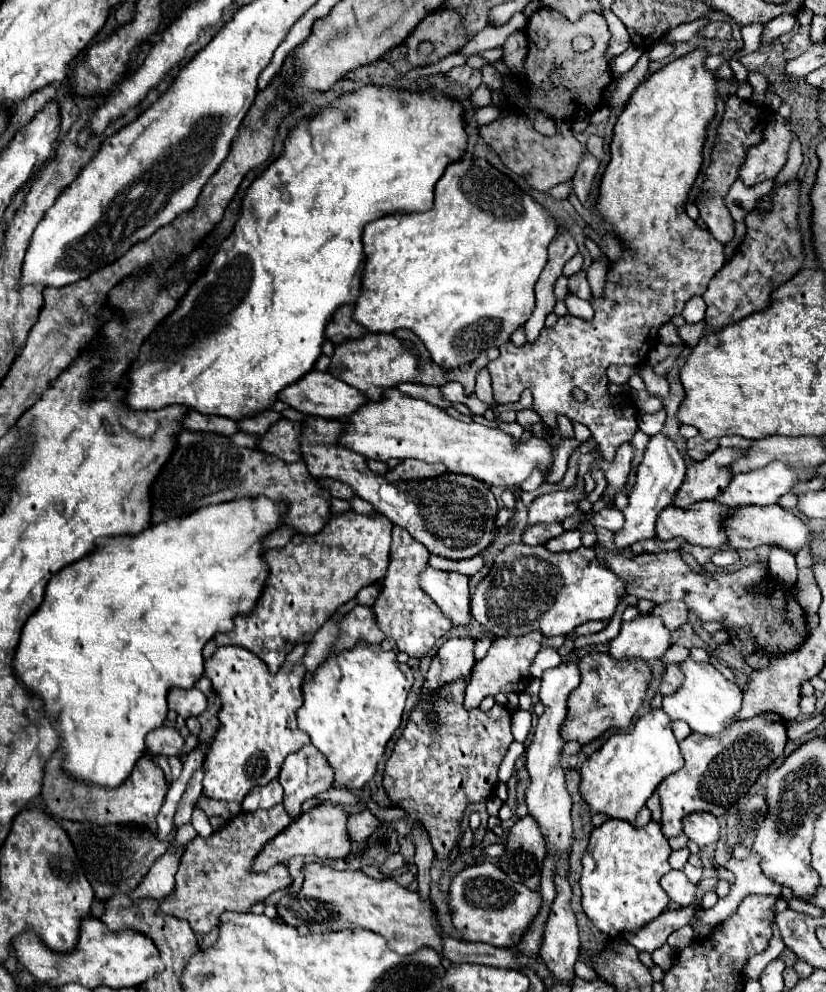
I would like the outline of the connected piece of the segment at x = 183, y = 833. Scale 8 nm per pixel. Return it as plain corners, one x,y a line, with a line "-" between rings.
186,823
186,825
178,827
178,831
176,831
176,835
174,835
174,841
170,843
170,849
174,849
174,847
182,847
182,849
184,849
194,837
196,837
194,827
192,827
190,823

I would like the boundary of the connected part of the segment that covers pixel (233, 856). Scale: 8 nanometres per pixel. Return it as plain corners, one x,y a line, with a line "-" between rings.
276,805
270,811
240,811
238,817
226,821
226,825
214,831
210,837
196,837
184,851
180,869
176,873
174,897
170,895
162,905
162,913
172,913
178,919
186,919
196,935
210,933
220,923
220,915
226,911
248,911
254,903
264,901
270,893
292,885
288,865
276,865
266,873
254,873
252,863
262,847
274,839
282,829
292,823
284,805

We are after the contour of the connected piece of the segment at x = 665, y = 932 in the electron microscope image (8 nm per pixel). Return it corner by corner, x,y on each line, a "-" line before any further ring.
682,907
676,911
664,911
654,921
644,925
638,933
628,935
626,939
636,945
638,951
656,951
666,943
666,939
680,927
690,923
690,917
694,915
696,907

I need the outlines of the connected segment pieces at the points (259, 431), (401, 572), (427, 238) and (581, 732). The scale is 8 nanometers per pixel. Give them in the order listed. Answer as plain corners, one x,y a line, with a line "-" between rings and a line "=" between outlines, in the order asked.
268,409
268,411
258,413
256,417
242,419
238,425
240,425
240,429
242,429
244,433
256,433
256,435
264,435
264,433
266,433
266,431
272,427
272,423
276,423
276,421
280,421
280,419
282,419
282,415
280,415
278,411
=
394,527
390,555
388,577
384,579
380,595
372,605
372,613
380,631
396,641
398,651
406,653
408,657
422,659
438,643
438,639
442,639
452,629
452,623
446,619
446,615
442,615
442,611
438,611
438,605
422,589
418,589
416,573
428,563
430,555
426,547
420,545
406,529
=
460,159
454,161
446,167
442,179
436,185
436,199
434,199
434,207
426,213
394,213
394,215
384,215
378,221
372,221
370,225
366,225
362,241
364,241
364,253
368,257
364,273
362,273
362,293
356,301
356,311
354,311
354,319
364,325
366,329
374,331
374,333
392,333
398,327
406,327
412,329
422,343
426,345
430,357
442,365
442,367
460,367
460,365
468,365
470,361
474,361
480,351
486,351
488,347
500,347
504,343
510,341
510,335
524,325
524,321
530,317
532,311
532,287
538,279
538,275
542,273
544,265
546,265
546,257
548,257
548,245
552,243
552,239
558,237
560,231
560,223
556,221
556,217
550,213
550,209
546,209
544,205
540,205
538,201
534,201
524,189
520,189
516,183
512,183
512,179
504,173
500,173
494,165
490,165
486,159
=
586,653
580,663
580,687
570,695
568,699
568,721
562,729
562,737
566,741
580,741
582,745
594,741
596,737
600,737
604,731
608,729
626,729
634,715
640,711
640,707
644,705
646,693
648,693
648,685
652,681
652,669
644,659
614,659
610,653

